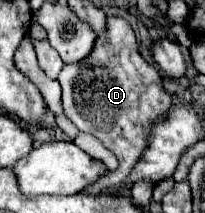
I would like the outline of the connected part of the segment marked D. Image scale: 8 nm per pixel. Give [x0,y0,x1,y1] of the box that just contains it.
[58,17,174,195]

